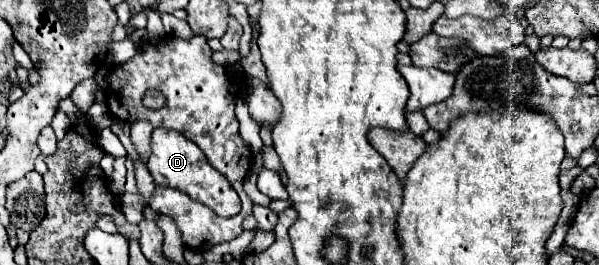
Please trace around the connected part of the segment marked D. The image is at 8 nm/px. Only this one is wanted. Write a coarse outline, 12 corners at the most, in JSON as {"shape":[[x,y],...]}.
{"shape":[[156,128],[148,170],[176,188],[236,216],[240,198],[204,152],[180,132]]}

